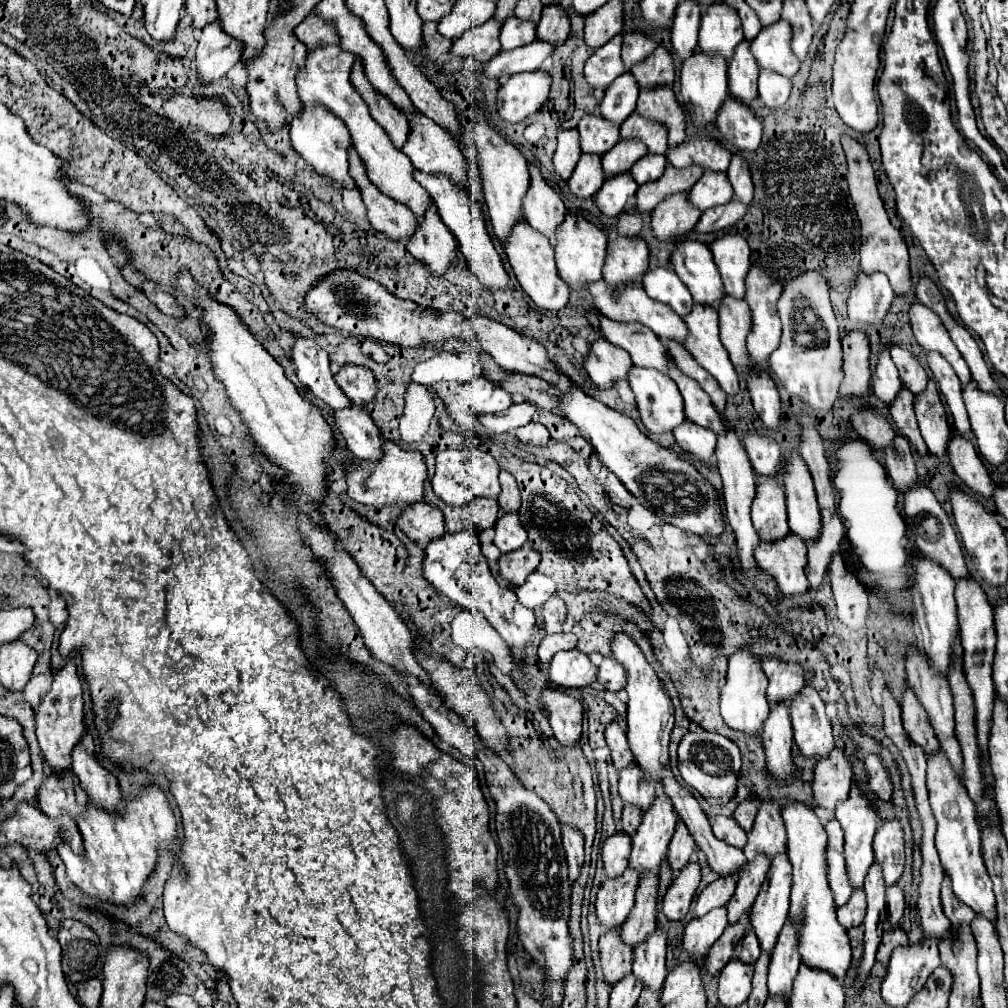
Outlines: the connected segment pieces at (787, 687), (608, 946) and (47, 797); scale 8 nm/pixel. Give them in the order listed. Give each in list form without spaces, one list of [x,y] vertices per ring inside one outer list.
[[[764,656],[760,660],[762,670],[766,672],[768,678],[768,702],[776,704],[780,700],[790,702],[800,688],[806,684],[804,682],[804,668],[796,662],[784,662],[776,656]]]
[[[610,928],[600,938],[602,970],[608,984],[616,984],[624,974],[632,972],[632,948],[626,948],[618,928]]]
[[[66,772],[66,776],[48,776],[52,782],[42,782],[38,788],[38,806],[50,814],[52,818],[68,812],[72,818],[78,818],[88,802],[86,792],[78,784],[74,772]]]

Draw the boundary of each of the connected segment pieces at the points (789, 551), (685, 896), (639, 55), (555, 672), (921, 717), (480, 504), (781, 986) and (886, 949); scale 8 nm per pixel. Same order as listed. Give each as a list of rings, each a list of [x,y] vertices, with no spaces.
[[[788,532],[786,540],[774,540],[774,544],[760,540],[760,546],[754,550],[754,558],[758,566],[778,582],[784,594],[792,596],[806,592],[806,544],[802,544],[800,536]]]
[[[690,862],[672,882],[672,888],[668,888],[664,900],[662,900],[662,912],[668,920],[682,920],[688,914],[690,902],[696,894],[696,888],[700,884],[700,864]]]
[[[626,32],[624,46],[622,46],[622,60],[626,64],[626,70],[630,70],[634,64],[644,60],[648,54],[652,54],[656,46],[658,44],[642,32]]]
[[[578,648],[562,650],[550,662],[550,678],[560,688],[586,688],[596,676],[598,668]]]
[[[906,686],[906,692],[902,692],[902,718],[904,728],[908,736],[924,748],[926,754],[938,750],[938,738],[934,736],[934,730],[930,728],[930,720],[926,720],[926,712],[922,712],[922,704],[918,704],[918,698],[914,696],[914,690]]]
[[[472,500],[468,504],[470,522],[474,530],[492,528],[498,520],[498,502],[496,500]]]
[[[788,916],[770,960],[770,972],[768,972],[770,994],[780,994],[786,1000],[790,1000],[792,982],[798,972],[798,966],[800,966],[798,948],[794,948],[794,932],[790,932],[790,916]]]
[[[900,926],[898,928],[890,928],[890,932],[884,932],[884,936],[882,936],[882,942],[880,942],[876,960],[882,962],[882,964],[888,964],[892,950],[898,948],[898,946],[902,946],[902,944],[908,944],[906,932]]]

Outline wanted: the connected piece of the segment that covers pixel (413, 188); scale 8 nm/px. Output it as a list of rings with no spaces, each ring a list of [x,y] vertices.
[[[338,44],[310,50],[306,54],[306,62],[304,62],[302,70],[296,76],[298,96],[304,104],[320,102],[330,112],[334,112],[348,126],[352,144],[354,144],[356,152],[360,154],[362,162],[366,164],[370,180],[374,180],[374,184],[378,184],[378,188],[384,194],[392,196],[394,200],[404,202],[416,216],[422,216],[430,202],[430,194],[412,178],[414,166],[398,148],[394,148],[394,144],[390,144],[386,132],[372,120],[372,116],[366,108],[366,102],[358,96],[354,86],[350,84],[352,64],[354,64],[354,56],[350,56],[350,52],[342,52],[342,48],[338,48]]]

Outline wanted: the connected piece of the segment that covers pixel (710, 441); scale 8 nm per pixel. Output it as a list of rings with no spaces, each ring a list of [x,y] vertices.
[[[684,420],[680,428],[674,428],[676,442],[682,446],[682,450],[690,452],[700,462],[710,464],[716,448],[716,434],[710,432],[710,428],[702,428],[698,424],[690,424]]]

